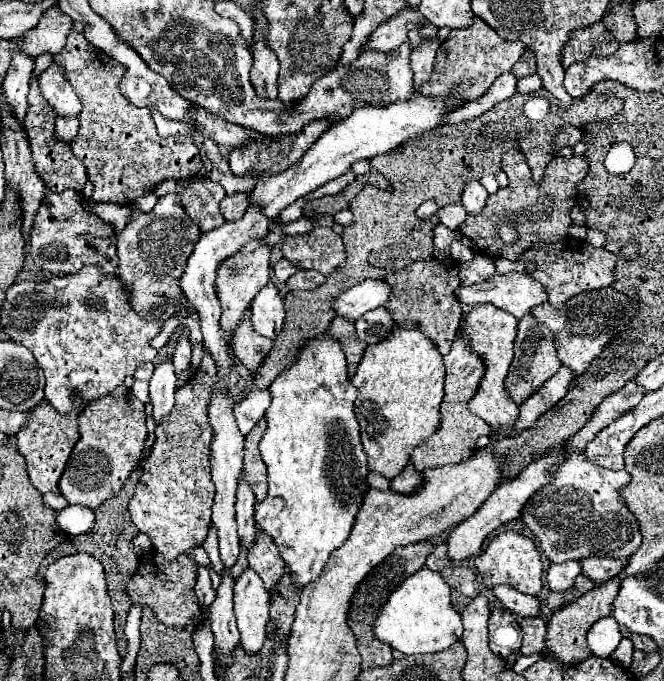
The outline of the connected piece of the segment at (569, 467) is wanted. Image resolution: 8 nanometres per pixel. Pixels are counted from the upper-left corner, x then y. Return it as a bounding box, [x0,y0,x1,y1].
[524,452,642,564]

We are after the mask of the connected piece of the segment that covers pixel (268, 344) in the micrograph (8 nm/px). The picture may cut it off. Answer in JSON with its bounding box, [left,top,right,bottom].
[230,308,272,372]

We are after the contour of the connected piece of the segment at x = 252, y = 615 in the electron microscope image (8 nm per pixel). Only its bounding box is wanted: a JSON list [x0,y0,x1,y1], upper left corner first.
[234,568,270,656]

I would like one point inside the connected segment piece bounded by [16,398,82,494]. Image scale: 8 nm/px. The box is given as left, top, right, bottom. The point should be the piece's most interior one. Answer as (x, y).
(46, 441)

